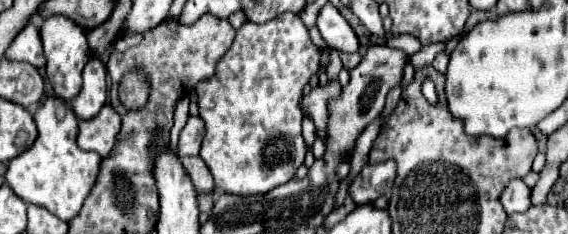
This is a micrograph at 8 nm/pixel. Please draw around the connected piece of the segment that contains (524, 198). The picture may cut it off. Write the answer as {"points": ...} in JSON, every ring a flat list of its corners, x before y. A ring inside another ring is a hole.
{"points":[[519,178,513,180,513,182,509,182,509,186,505,186,503,194,499,196,499,202,503,204,503,208,505,208,507,214,525,212,531,206,529,186,525,186,525,182,519,180]]}

